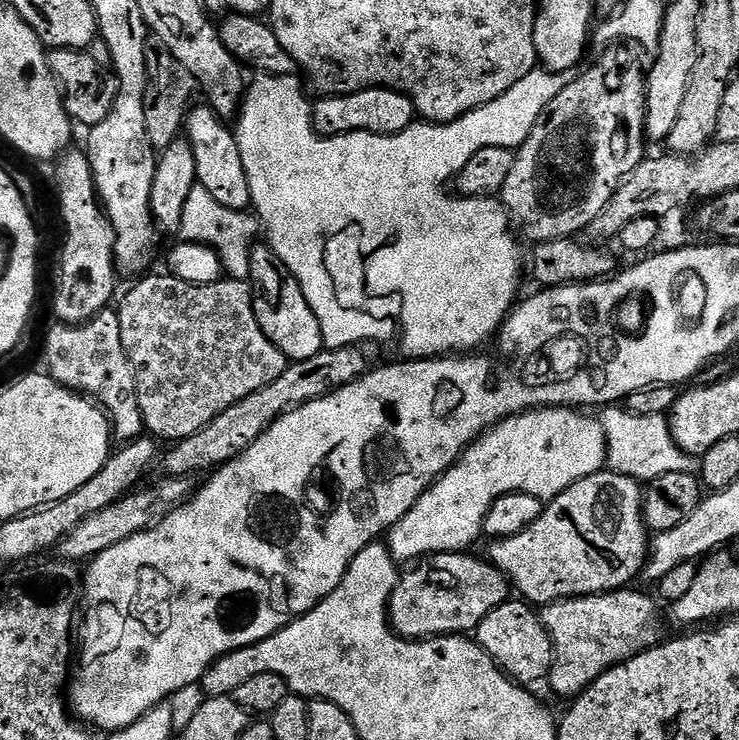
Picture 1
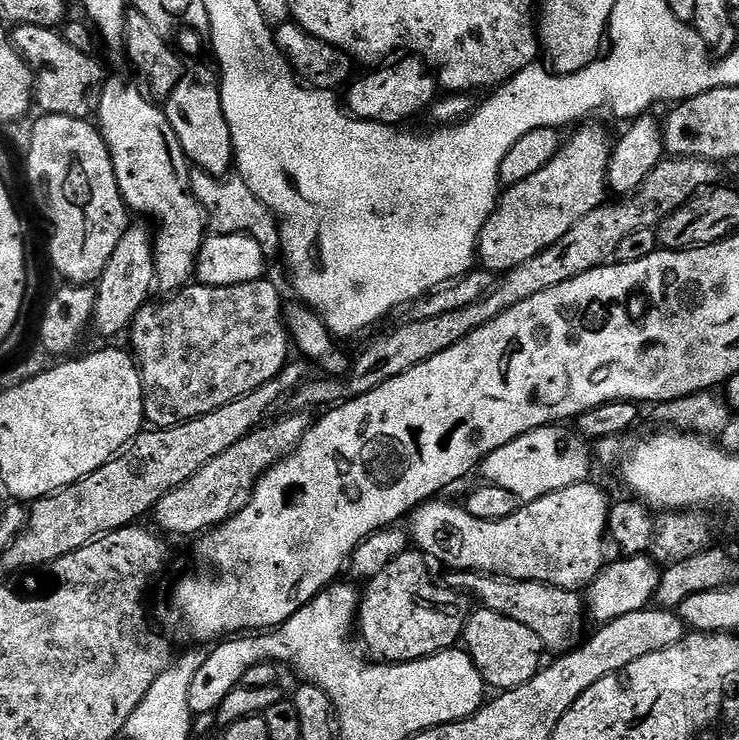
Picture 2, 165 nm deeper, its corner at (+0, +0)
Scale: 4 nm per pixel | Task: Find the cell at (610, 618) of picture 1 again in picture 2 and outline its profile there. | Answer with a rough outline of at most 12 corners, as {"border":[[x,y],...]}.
{"border":[[452,570],[447,587],[530,626],[549,653],[577,647],[579,591]]}

